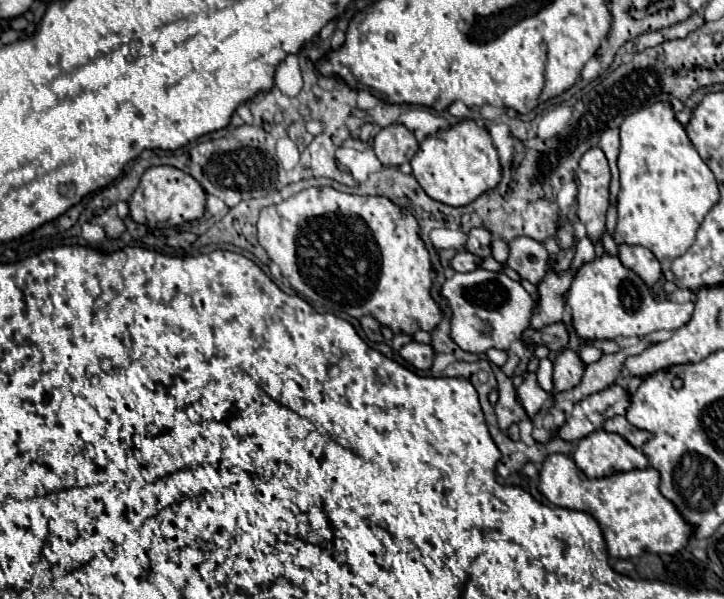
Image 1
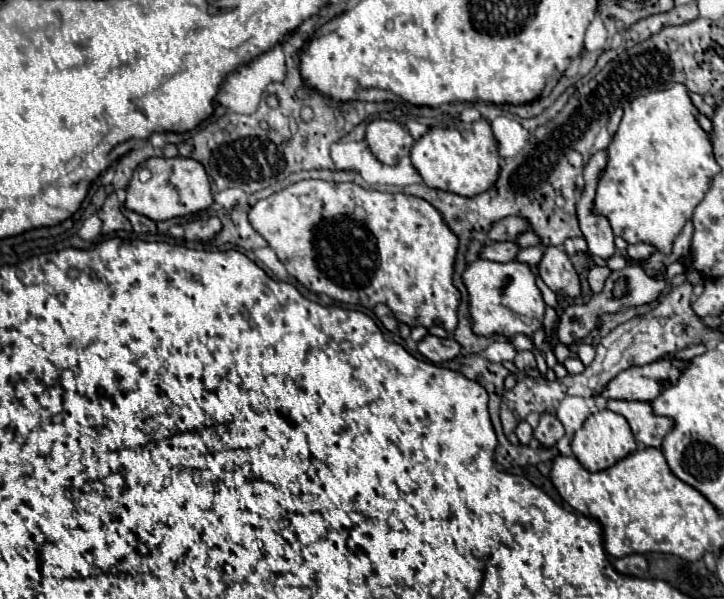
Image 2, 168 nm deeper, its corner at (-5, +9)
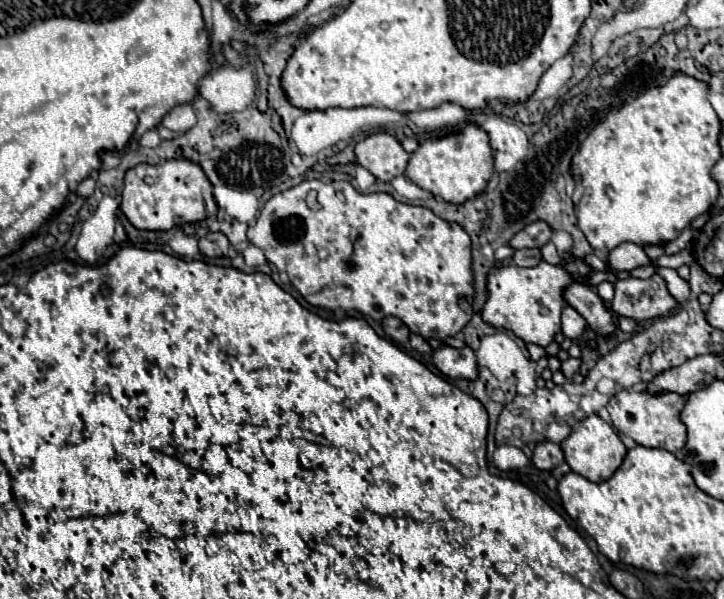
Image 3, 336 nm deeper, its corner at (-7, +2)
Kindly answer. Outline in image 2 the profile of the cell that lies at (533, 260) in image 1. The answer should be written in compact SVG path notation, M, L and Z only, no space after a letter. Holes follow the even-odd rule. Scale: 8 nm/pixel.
M546 246L544 248L544 256L538 264L540 276L546 282L546 286L552 292L562 292L564 296L578 296L580 294L580 280L578 274L570 262L570 258L566 256L566 252L562 252L556 246Z

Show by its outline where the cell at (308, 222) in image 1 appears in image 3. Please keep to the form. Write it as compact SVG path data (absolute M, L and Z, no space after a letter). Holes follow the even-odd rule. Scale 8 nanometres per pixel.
M302 181L300 185L296 187L290 187L278 195L274 195L262 209L260 217L256 219L254 225L248 227L248 241L252 245L256 245L258 249L264 251L268 263L276 265L276 269L280 273L286 273L290 283L300 291L300 295L314 307L320 307L320 309L344 309L344 311L358 311L362 315L368 315L372 317L374 321L382 321L384 317L388 315L394 315L398 319L402 319L408 329L424 339L446 339L446 337L452 337L456 333L460 333L464 329L464 325L470 321L472 317L472 297L474 297L474 273L472 273L472 241L470 241L470 235L456 223L448 223L440 217L436 217L430 209L426 207L412 207L412 205L404 205L404 203L398 203L394 201L390 195L386 193L360 193L356 191L348 181L330 181L330 183L324 183L324 181ZM308 191L316 191L316 201L318 201L318 209L310 209L306 205L306 197L308 197Z

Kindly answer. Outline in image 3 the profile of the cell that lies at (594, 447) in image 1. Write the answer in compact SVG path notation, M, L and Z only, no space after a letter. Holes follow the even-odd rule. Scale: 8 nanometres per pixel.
M598 415L584 417L578 423L578 427L560 443L560 447L564 451L564 457L566 457L566 463L570 465L570 469L574 473L586 477L592 483L610 479L626 455L626 447L620 441L618 433L606 421L602 421Z

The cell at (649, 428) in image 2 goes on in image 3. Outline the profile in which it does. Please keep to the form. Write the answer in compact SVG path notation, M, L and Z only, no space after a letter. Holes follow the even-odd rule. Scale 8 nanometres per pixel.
M624 389L610 399L606 409L610 411L614 429L620 435L630 437L644 447L660 447L674 455L680 455L682 447L686 445L684 423L680 421L680 413L682 413L684 405L686 405L686 401L684 401L684 395L680 395L680 393L672 393L672 391L648 393L648 391L626 391Z

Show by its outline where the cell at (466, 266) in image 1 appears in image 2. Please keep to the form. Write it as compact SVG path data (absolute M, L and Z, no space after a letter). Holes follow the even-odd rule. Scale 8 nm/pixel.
M490 242L482 246L480 258L494 260L494 262L510 262L514 260L516 252L518 252L518 246L514 246L514 242Z

